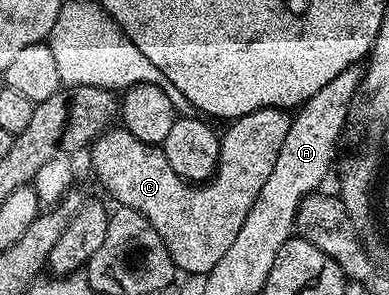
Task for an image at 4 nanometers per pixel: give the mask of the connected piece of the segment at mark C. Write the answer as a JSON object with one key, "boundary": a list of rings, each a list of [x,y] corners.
{"boundary":[[[260,109],[251,111],[251,115],[243,115],[232,122],[226,133],[220,134],[221,150],[217,172],[204,183],[184,181],[175,171],[171,171],[171,163],[167,163],[164,148],[148,145],[135,135],[131,135],[123,127],[108,129],[97,138],[91,146],[93,153],[93,173],[101,180],[101,185],[117,200],[118,206],[139,211],[159,231],[159,239],[171,251],[171,259],[178,270],[184,273],[210,273],[223,259],[223,255],[235,243],[235,235],[243,227],[247,213],[255,207],[255,199],[259,199],[259,191],[263,191],[263,183],[267,183],[267,175],[271,175],[271,167],[275,167],[275,159],[279,155],[279,147],[283,147],[283,139],[287,139],[287,131],[293,122],[292,116],[283,109]]]}

